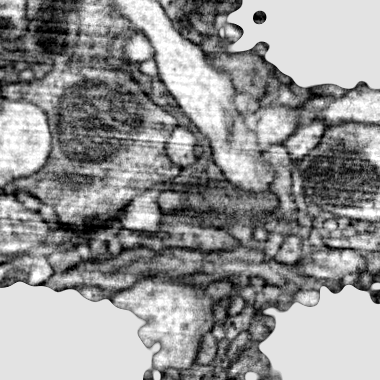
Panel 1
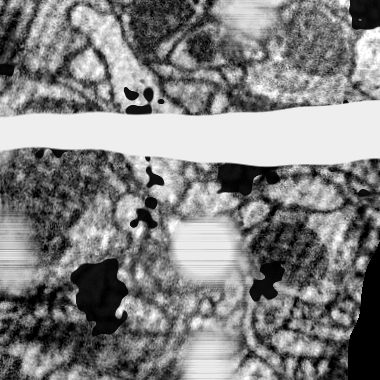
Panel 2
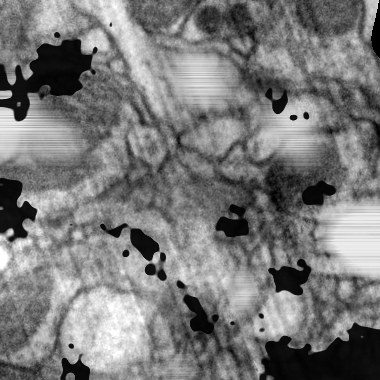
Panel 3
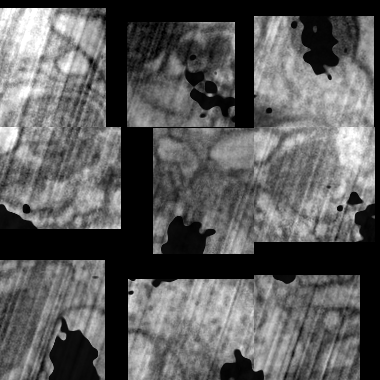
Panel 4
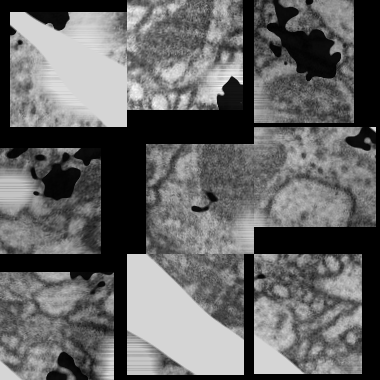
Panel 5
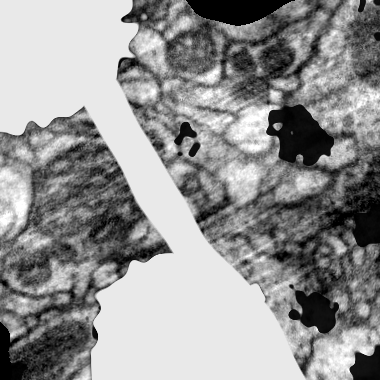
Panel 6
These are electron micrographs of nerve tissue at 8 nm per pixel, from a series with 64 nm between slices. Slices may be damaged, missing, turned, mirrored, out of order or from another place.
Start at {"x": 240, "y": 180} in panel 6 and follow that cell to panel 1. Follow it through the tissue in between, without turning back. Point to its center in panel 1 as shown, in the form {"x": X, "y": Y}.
{"x": 274, "y": 124}

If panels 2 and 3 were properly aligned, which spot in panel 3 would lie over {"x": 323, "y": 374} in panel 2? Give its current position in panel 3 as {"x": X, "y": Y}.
{"x": 344, "y": 290}

